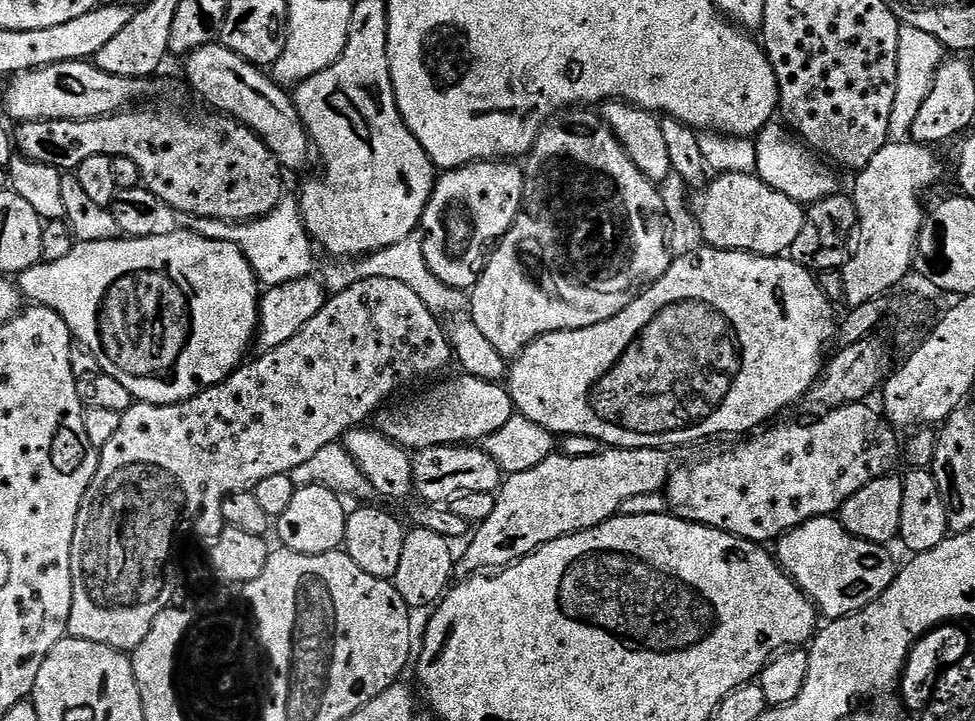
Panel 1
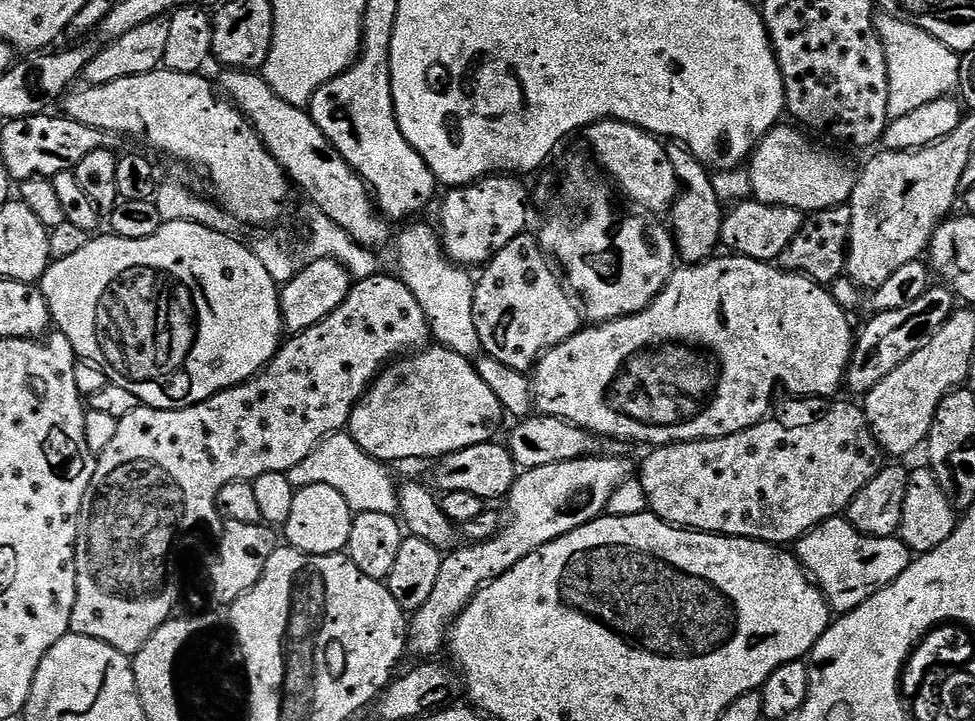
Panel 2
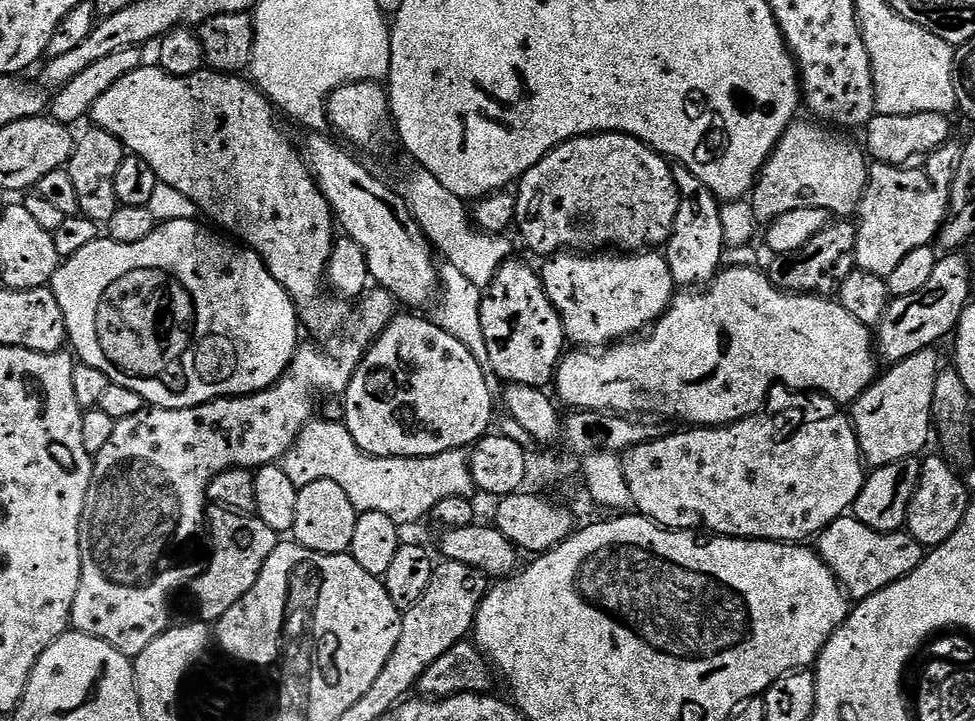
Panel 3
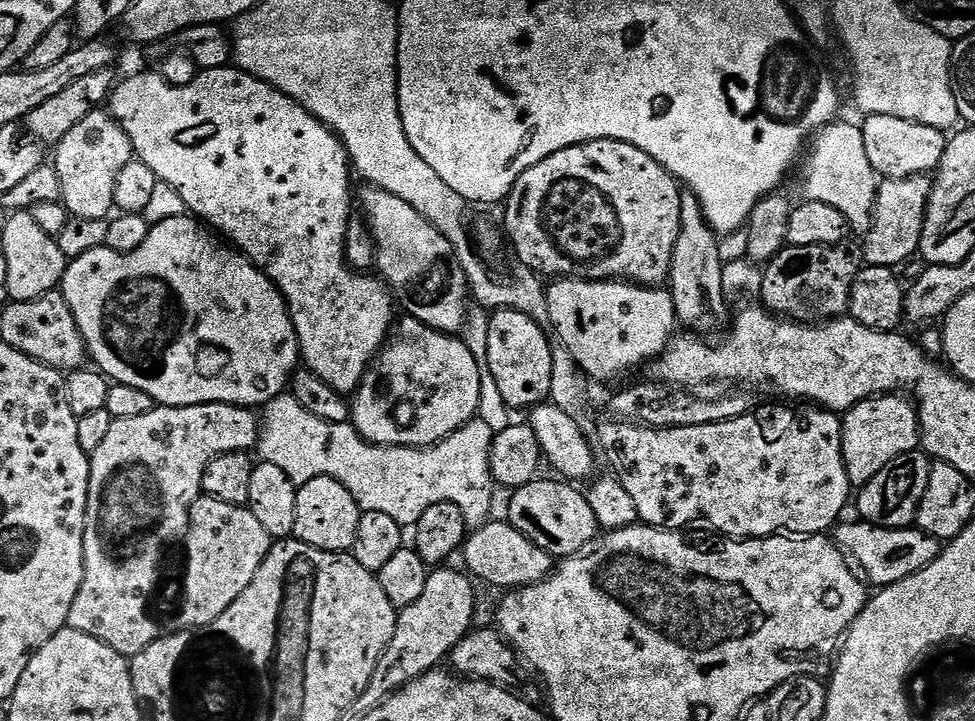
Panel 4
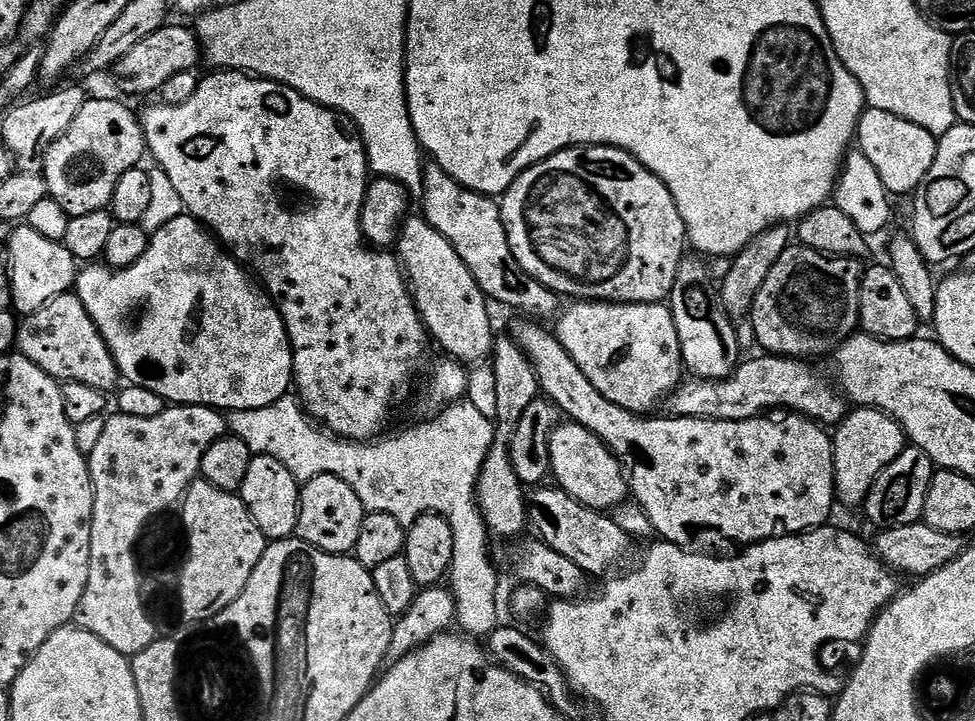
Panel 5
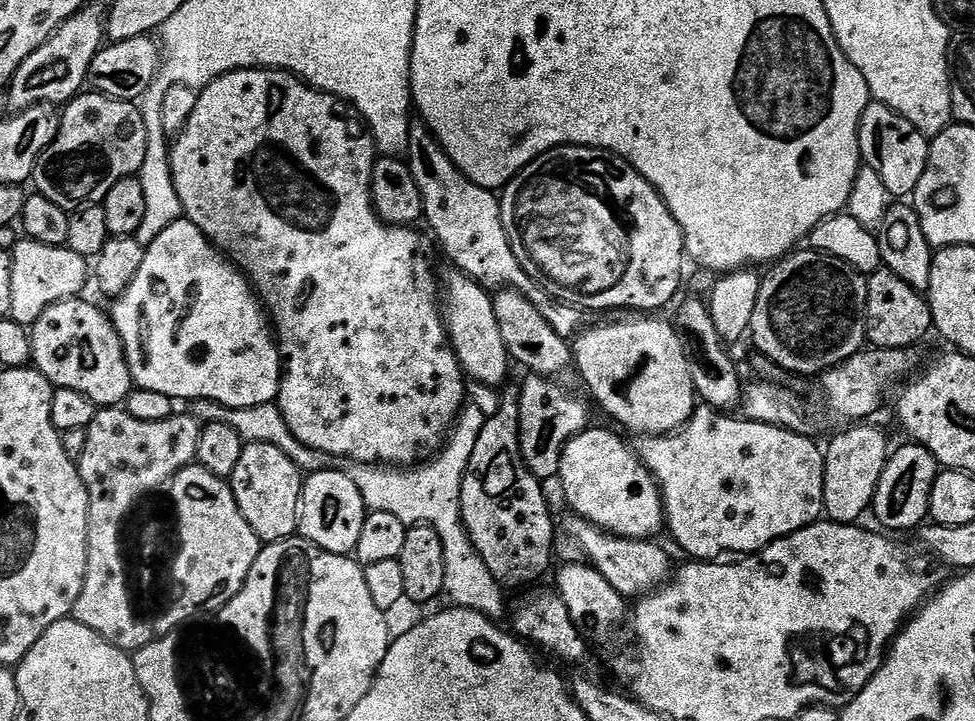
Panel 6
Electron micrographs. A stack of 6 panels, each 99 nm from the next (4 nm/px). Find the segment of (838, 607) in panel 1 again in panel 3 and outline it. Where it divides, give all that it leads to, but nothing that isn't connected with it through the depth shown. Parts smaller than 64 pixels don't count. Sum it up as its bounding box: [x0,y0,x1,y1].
[818,514,926,602]

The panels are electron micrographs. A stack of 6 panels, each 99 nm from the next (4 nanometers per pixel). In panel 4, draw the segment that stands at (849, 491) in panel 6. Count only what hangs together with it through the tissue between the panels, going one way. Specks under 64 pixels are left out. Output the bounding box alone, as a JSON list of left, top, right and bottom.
[842,394,920,486]

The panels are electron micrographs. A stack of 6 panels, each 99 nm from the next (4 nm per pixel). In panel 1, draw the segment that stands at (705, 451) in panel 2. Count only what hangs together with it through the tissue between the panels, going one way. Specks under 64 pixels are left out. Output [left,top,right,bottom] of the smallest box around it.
[666,402,902,542]

